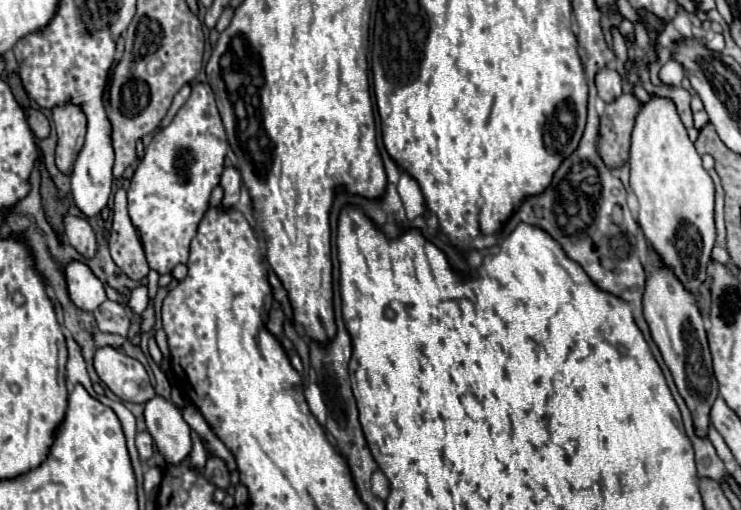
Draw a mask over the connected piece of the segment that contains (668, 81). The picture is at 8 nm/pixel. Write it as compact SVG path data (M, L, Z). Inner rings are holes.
M669 61L669 63L665 63L661 67L659 79L665 85L681 85L681 81L683 81L683 67L677 61Z

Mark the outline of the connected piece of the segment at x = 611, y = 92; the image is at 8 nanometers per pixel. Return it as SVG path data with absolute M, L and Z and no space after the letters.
M601 69L601 71L597 71L595 85L597 85L599 97L601 97L605 103L617 99L617 97L623 93L623 81L621 81L619 73L613 71L613 69Z

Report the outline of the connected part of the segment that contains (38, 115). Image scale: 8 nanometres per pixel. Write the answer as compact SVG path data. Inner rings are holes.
M37 109L29 111L29 125L31 125L31 129L35 131L35 135L39 139L47 139L49 133L51 133L51 125L49 125L47 117L41 111L37 111Z

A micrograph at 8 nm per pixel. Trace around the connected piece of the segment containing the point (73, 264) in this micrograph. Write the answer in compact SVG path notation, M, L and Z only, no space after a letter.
M69 261L65 265L65 281L69 299L81 311L95 311L107 299L101 279L83 261Z

